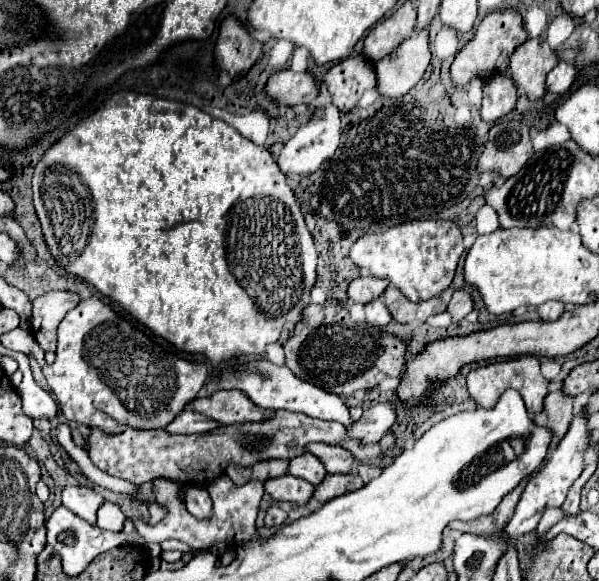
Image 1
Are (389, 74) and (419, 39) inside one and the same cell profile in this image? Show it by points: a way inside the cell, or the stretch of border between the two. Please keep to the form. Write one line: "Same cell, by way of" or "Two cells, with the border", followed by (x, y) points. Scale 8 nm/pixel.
Same cell, by way of (406, 57)

